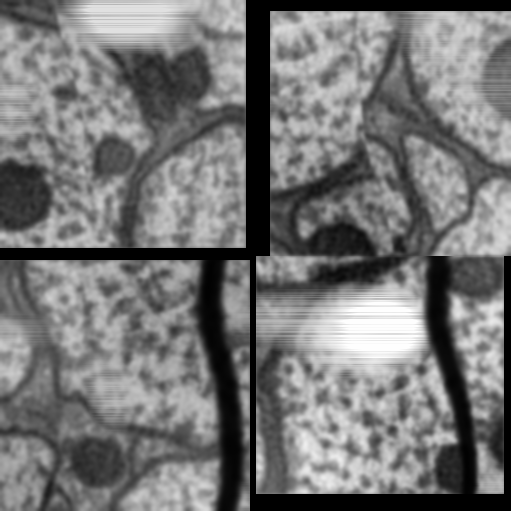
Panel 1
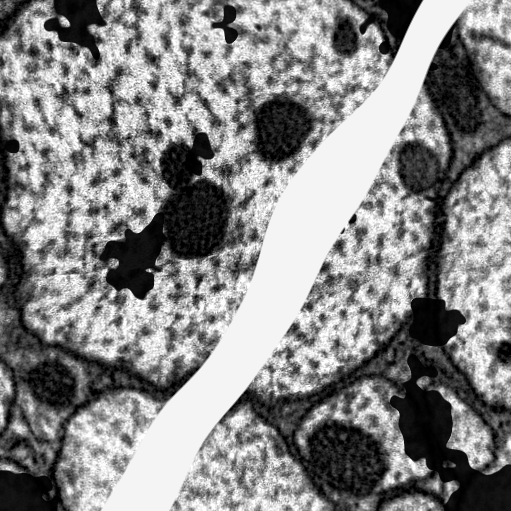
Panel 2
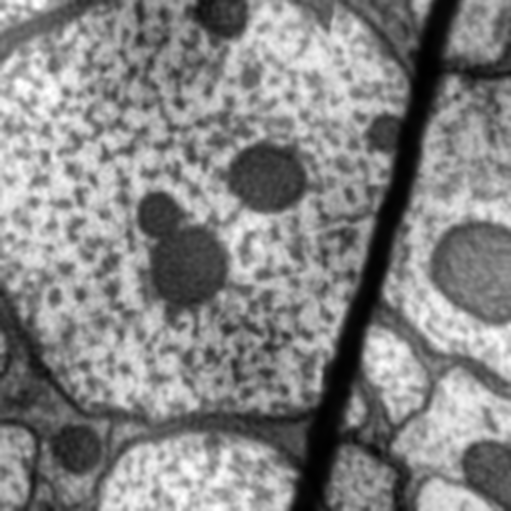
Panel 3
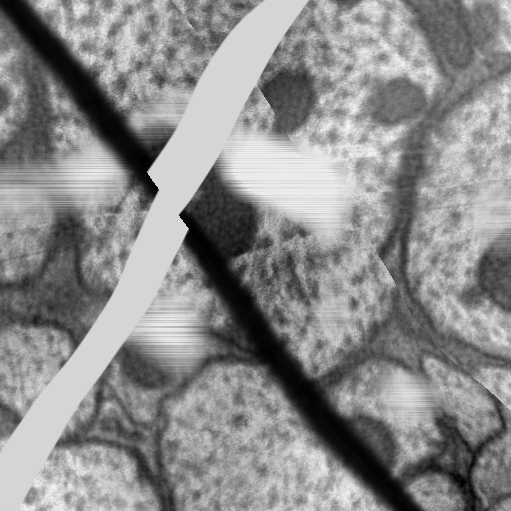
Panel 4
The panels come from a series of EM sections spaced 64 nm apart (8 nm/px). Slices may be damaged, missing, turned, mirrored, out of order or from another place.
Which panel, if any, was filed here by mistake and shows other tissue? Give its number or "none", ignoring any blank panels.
none

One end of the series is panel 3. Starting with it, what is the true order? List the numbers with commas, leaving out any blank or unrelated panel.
3, 1, 4, 2

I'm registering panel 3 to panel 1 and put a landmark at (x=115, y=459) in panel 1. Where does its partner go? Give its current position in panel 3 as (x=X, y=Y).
(x=90, y=443)

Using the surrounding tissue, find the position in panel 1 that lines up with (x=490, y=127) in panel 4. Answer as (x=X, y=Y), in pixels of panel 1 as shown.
(x=193, y=178)

